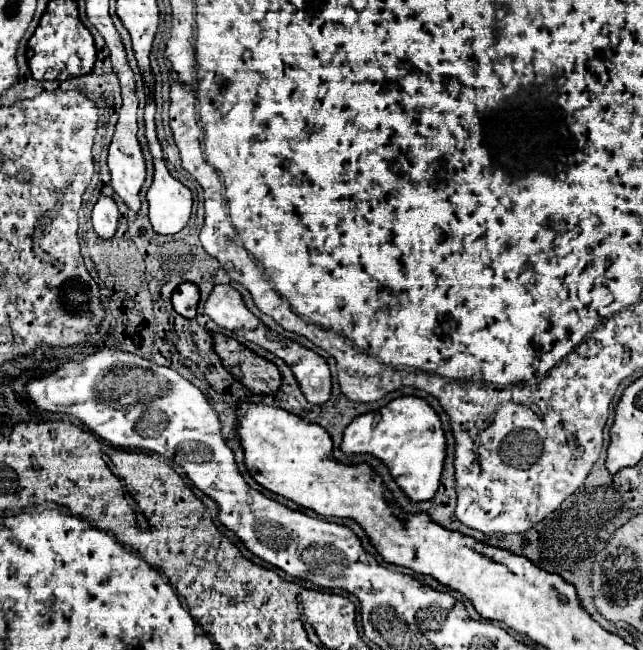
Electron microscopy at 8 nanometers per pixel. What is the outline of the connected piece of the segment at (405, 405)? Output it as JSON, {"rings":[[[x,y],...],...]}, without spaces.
{"rings":[[[400,396],[380,408],[376,422],[374,412],[356,416],[344,430],[342,450],[346,454],[374,454],[388,468],[398,486],[412,500],[430,500],[440,484],[446,462],[446,434],[436,410],[418,396]]]}

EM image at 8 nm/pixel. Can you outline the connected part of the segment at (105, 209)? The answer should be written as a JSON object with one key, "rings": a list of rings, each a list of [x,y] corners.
{"rings":[[[100,196],[92,210],[92,224],[96,234],[104,240],[112,240],[118,228],[118,218],[120,218],[120,212],[116,202],[108,196]]]}

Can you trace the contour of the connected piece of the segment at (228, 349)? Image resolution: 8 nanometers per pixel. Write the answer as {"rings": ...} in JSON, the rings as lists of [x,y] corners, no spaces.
{"rings":[[[214,334],[214,350],[222,358],[224,368],[254,394],[276,394],[282,376],[274,364],[254,354],[234,338]]]}

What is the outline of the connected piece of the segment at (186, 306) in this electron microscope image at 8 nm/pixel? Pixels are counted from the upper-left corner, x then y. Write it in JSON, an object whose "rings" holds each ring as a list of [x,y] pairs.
{"rings":[[[184,282],[180,284],[174,294],[172,294],[172,304],[174,310],[184,316],[184,318],[194,318],[196,316],[196,308],[198,308],[198,300],[200,300],[200,292],[196,284]]]}

